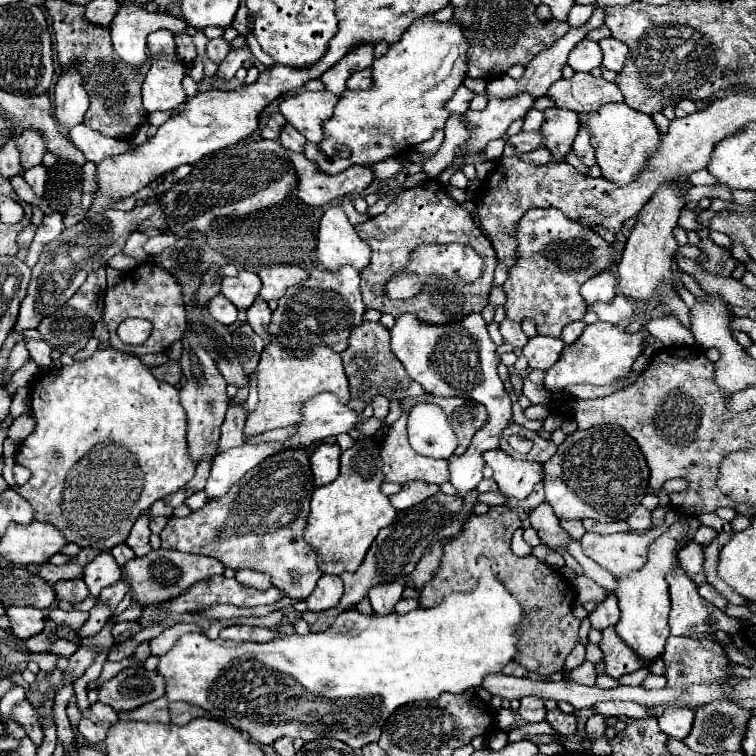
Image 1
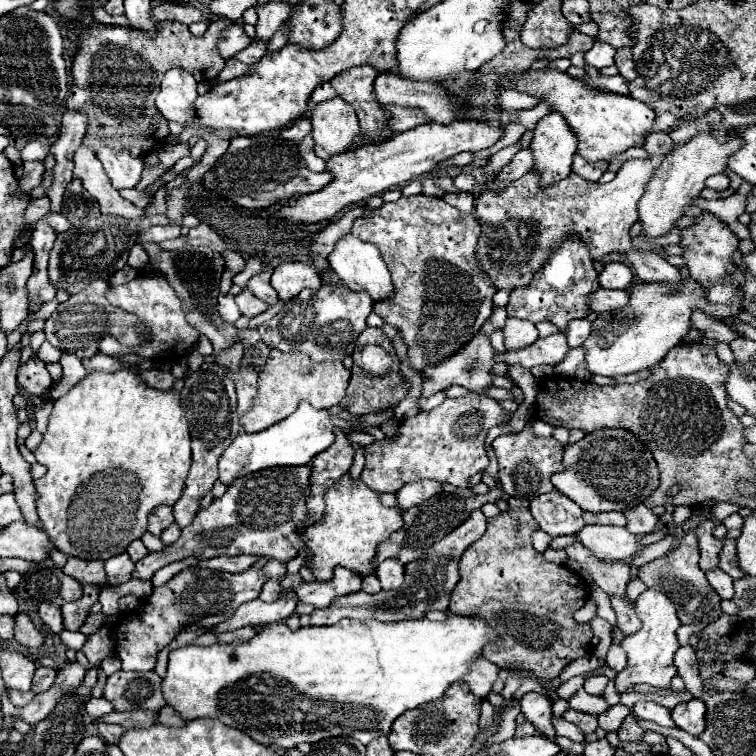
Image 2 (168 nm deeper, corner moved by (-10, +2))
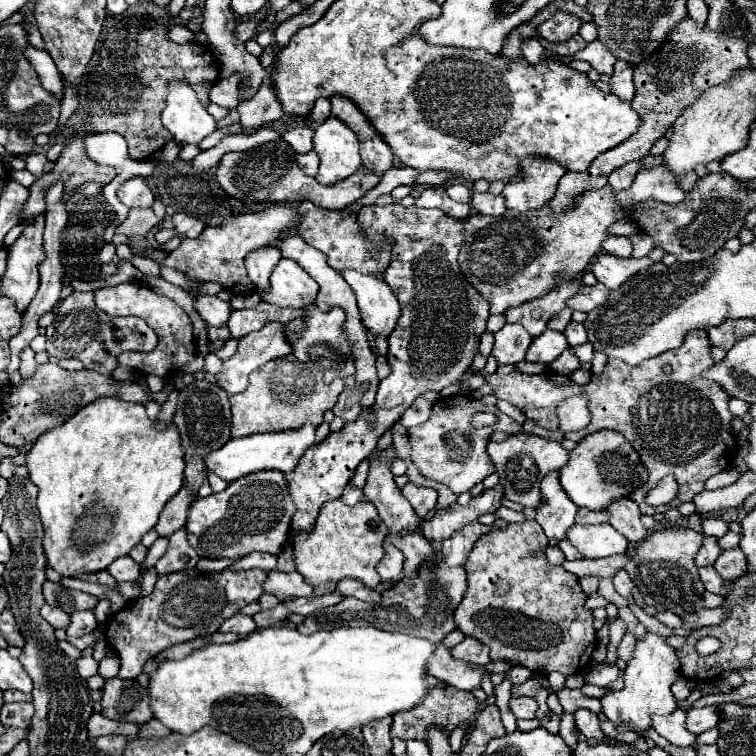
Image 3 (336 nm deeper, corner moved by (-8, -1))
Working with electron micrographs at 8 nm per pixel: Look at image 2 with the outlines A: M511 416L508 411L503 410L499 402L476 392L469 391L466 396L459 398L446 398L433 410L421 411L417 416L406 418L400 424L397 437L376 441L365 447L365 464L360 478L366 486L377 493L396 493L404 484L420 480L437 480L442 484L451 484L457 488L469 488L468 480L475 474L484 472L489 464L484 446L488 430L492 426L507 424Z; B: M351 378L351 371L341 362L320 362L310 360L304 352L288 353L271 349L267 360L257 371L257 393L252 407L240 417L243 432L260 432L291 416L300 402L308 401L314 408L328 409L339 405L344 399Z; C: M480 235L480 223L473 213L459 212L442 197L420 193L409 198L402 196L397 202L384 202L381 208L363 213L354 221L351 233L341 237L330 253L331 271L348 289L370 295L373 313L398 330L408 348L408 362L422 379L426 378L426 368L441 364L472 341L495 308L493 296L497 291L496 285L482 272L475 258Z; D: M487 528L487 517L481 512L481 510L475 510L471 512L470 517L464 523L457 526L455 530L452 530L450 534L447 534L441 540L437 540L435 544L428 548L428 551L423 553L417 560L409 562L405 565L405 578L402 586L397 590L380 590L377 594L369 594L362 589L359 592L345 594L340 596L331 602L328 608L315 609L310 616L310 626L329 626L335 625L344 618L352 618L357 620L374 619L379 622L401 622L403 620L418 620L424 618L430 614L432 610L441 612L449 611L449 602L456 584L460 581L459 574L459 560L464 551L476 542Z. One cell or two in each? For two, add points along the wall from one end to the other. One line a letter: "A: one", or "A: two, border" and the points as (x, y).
A: one
B: one
C: two, border (351, 234), (372, 243), (379, 250), (390, 274), (392, 295), (373, 305)
D: one

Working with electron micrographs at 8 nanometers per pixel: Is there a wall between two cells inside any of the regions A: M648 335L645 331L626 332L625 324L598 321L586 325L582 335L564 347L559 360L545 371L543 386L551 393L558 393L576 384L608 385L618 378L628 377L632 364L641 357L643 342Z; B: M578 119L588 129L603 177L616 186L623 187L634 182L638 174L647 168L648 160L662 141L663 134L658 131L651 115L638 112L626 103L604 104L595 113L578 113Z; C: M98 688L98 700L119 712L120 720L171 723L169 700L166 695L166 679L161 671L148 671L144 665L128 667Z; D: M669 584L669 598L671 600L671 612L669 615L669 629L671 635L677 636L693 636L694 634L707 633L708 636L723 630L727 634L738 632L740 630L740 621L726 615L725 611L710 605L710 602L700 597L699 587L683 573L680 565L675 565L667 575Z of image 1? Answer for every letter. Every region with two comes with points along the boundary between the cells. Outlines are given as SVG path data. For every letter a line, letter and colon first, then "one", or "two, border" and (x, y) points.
A: one
B: one
C: two, border (164, 695), (130, 711), (119, 713)
D: one

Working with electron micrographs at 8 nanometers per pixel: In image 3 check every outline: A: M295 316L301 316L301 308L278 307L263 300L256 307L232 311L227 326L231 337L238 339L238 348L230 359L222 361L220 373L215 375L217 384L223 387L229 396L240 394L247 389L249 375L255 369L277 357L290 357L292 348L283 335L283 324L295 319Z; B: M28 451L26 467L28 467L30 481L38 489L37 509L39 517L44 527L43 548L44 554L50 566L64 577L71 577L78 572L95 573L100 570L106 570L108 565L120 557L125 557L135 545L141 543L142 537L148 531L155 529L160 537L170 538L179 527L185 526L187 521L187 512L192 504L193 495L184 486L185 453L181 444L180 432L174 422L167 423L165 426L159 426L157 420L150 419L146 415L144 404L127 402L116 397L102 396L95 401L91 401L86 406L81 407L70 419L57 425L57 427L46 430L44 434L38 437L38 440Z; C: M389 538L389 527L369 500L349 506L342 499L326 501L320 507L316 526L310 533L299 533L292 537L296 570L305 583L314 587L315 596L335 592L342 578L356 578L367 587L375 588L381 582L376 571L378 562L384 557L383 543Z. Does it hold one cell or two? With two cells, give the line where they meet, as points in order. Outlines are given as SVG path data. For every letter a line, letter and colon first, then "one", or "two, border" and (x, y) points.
A: two, border (283, 323), (279, 321), (266, 322), (259, 329), (242, 336), (238, 340)
B: two, border (183, 485), (161, 509), (155, 525), (152, 527)
C: one

